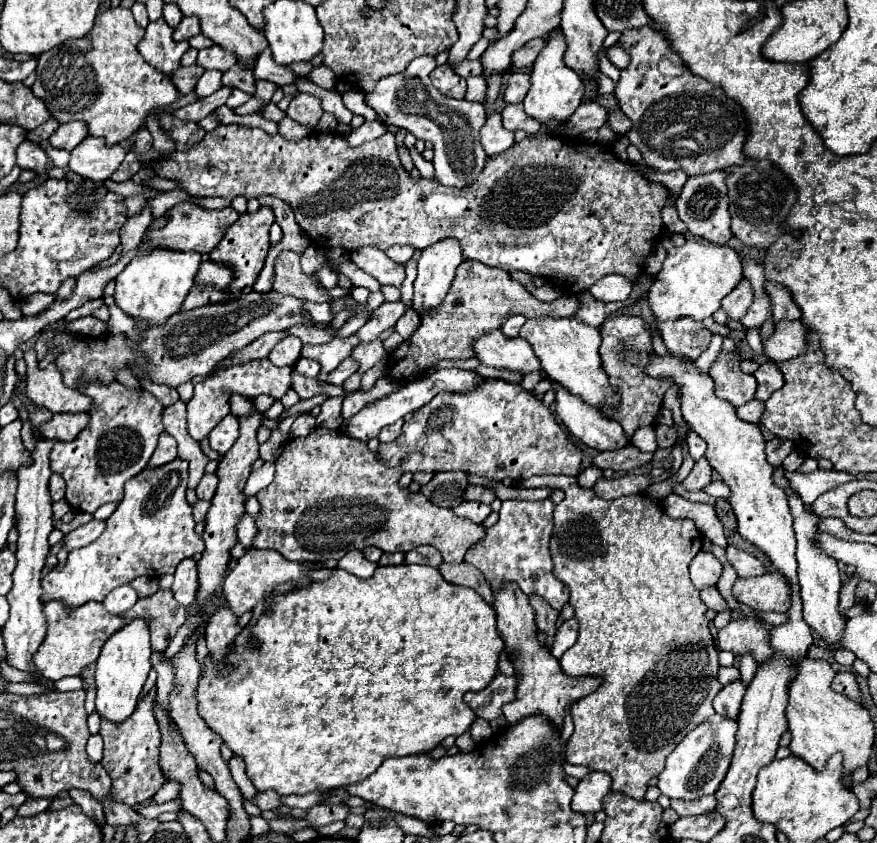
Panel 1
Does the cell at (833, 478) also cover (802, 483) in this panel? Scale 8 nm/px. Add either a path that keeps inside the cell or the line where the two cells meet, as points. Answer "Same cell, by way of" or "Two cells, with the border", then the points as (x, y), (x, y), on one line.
Same cell, by way of (818, 481)

